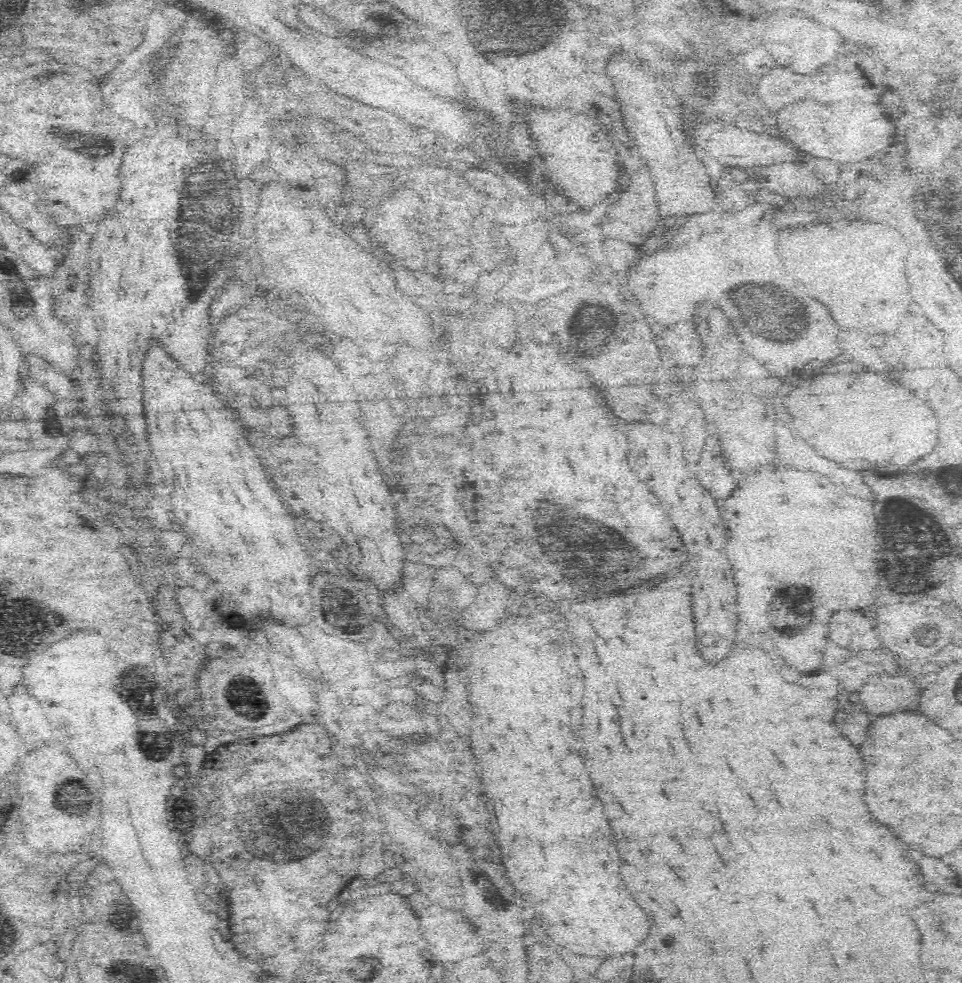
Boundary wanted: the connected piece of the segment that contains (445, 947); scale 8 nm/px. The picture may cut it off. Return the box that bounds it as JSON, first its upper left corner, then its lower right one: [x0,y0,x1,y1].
[422,906,484,962]

